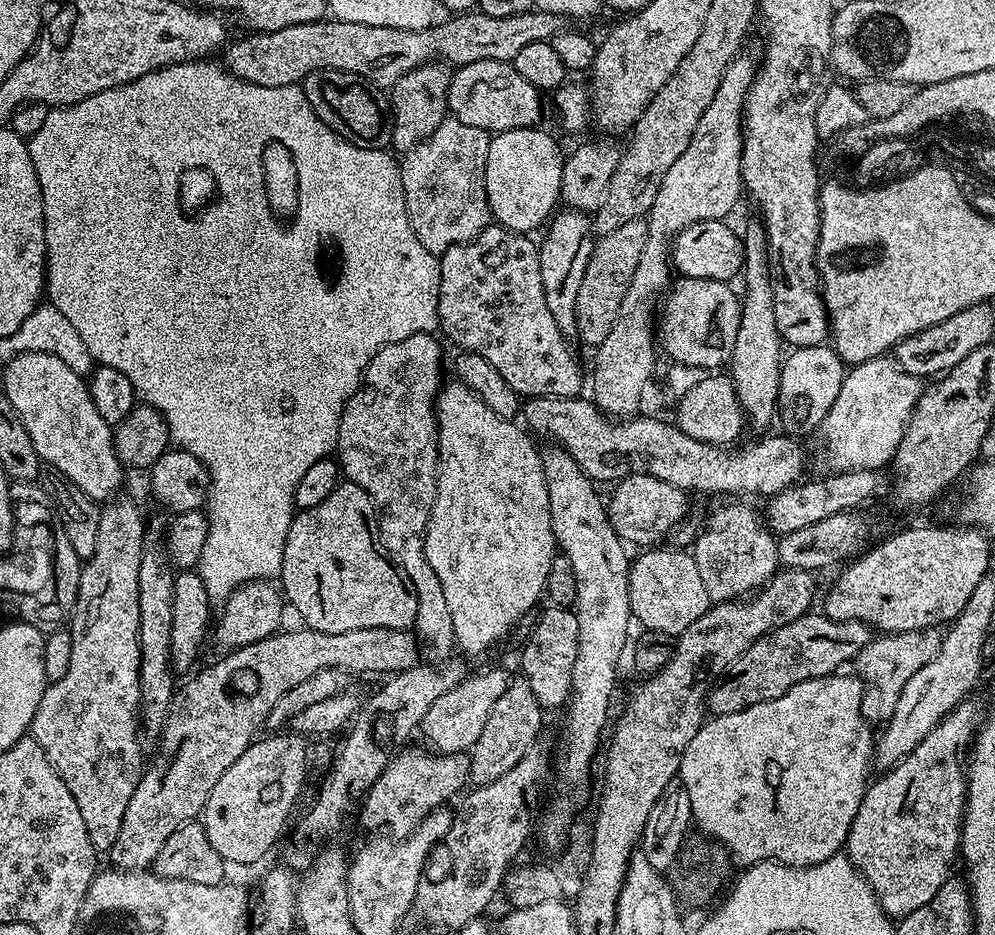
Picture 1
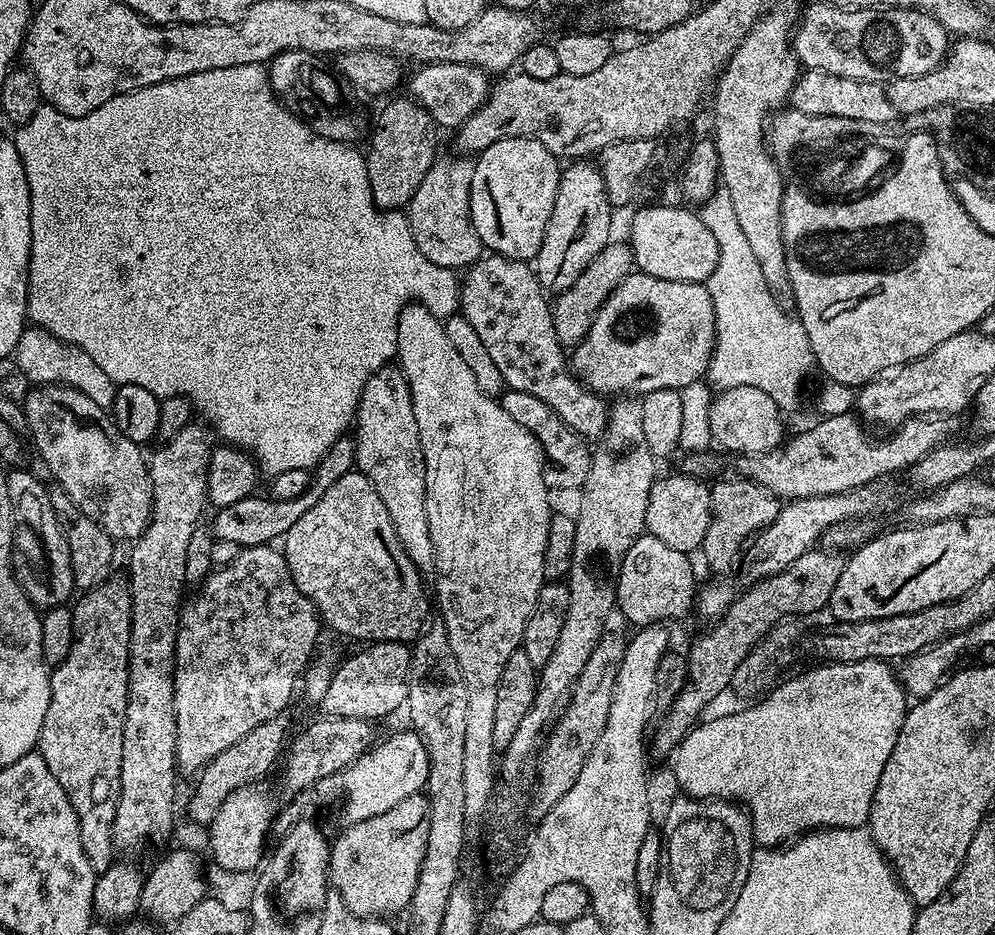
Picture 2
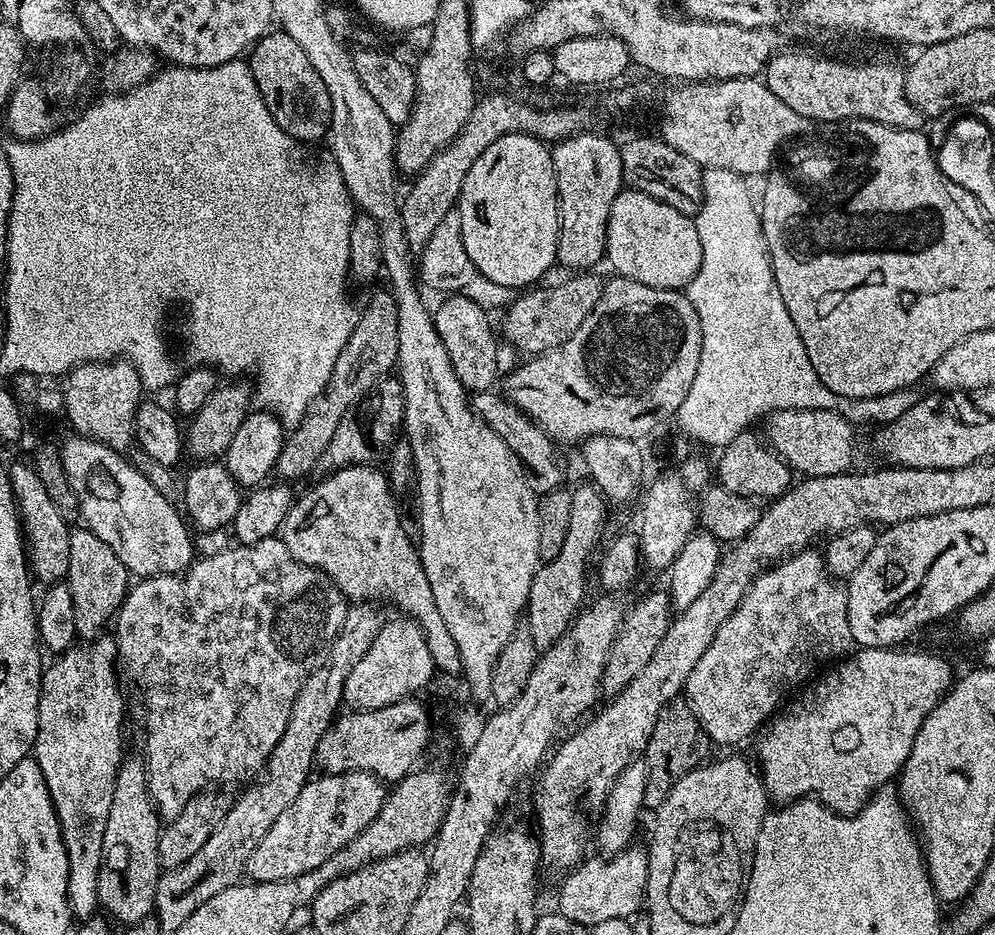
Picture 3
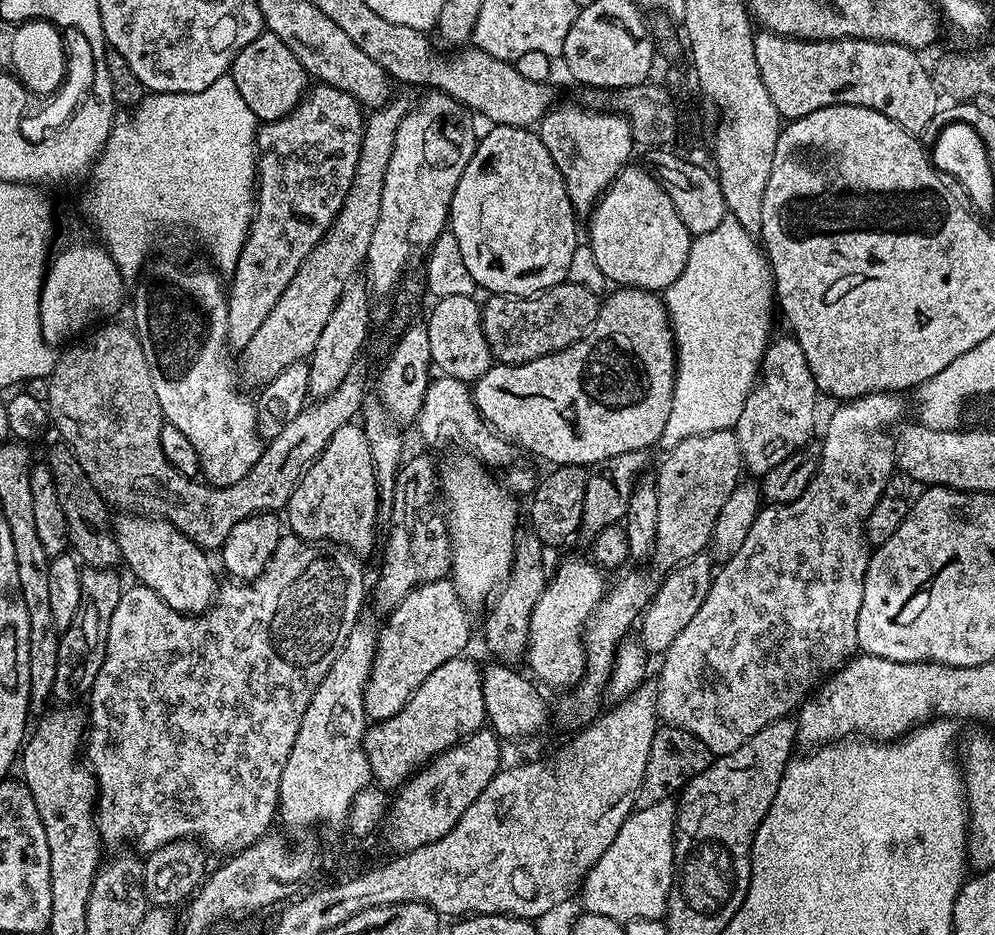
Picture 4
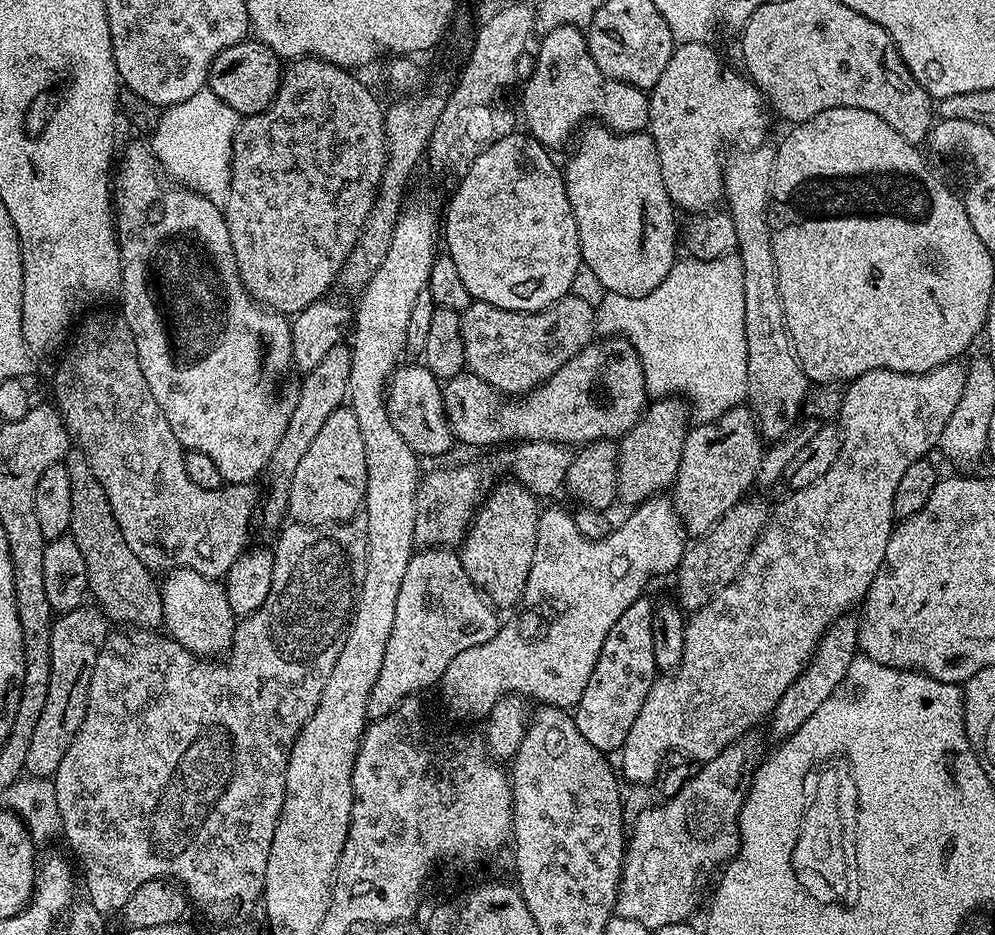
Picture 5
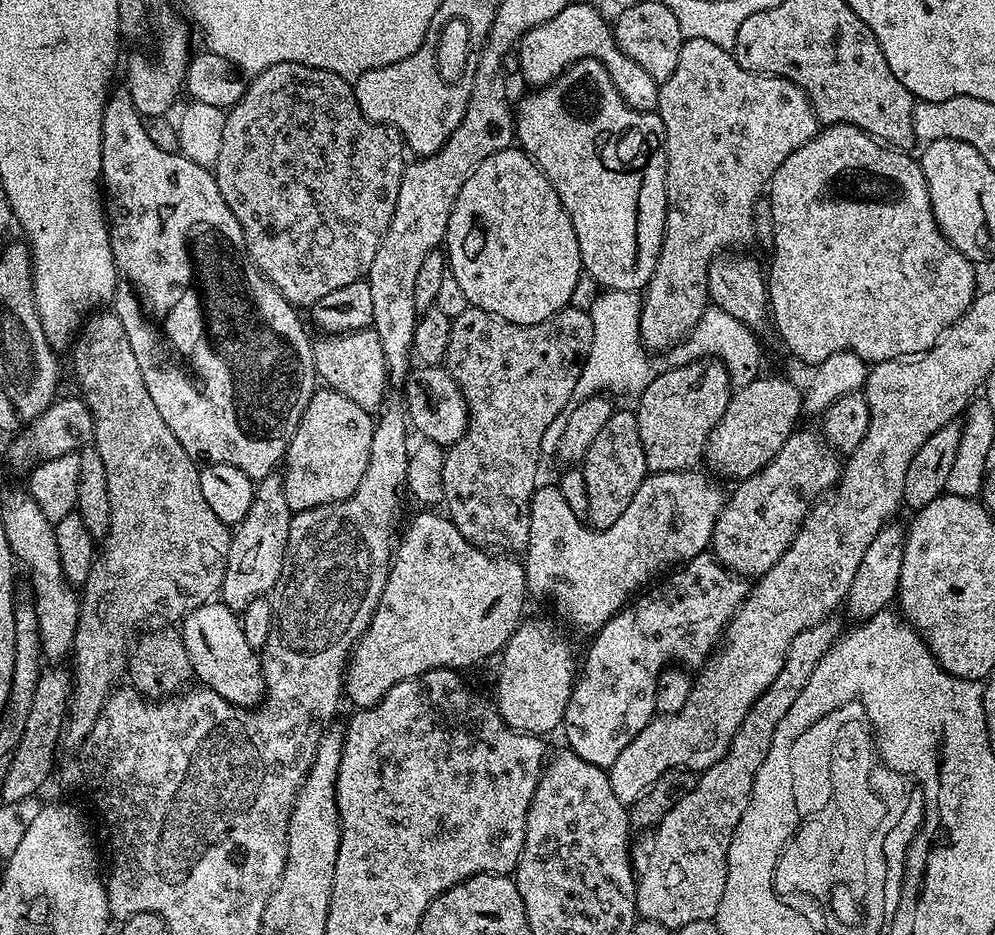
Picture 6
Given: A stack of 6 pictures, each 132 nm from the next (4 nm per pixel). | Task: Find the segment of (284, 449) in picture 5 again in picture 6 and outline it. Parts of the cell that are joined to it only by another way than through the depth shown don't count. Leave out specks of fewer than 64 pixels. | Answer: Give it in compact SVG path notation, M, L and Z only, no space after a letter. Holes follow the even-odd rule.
M279 471L270 473L255 485L256 493L250 502L250 510L246 510L246 518L242 518L240 524L235 525L232 541L230 542L230 554L226 562L226 574L222 578L218 596L224 605L231 608L233 612L240 614L249 608L254 598L268 596L273 591L282 574L286 546L290 538L290 522L294 513L286 502L286 490L284 489L284 478Z

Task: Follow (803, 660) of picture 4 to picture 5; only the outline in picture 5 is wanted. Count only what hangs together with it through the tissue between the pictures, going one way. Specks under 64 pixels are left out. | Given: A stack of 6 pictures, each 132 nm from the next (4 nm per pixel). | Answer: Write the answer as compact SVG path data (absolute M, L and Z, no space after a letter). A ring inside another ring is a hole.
M960 362L943 364L923 374L906 374L879 368L862 374L845 387L848 389L843 389L838 413L840 449L834 466L830 466L830 470L826 470L826 474L822 474L822 478L818 478L818 482L810 482L810 486L789 491L787 493L789 496L777 508L771 509L768 524L760 533L760 539L752 548L748 561L745 562L744 569L736 576L736 580L726 585L707 604L695 609L687 617L685 649L682 652L681 664L671 674L661 675L653 682L650 694L646 694L646 702L642 702L642 710L638 710L638 718L634 718L634 726L630 726L630 734L626 734L624 747L619 749L620 766L618 764L618 768L622 776L622 771L624 771L629 785L655 781L662 768L660 755L670 751L671 748L676 752L685 752L686 755L693 756L696 762L707 762L713 760L718 754L722 754L722 750L726 750L726 746L730 746L747 732L753 731L759 720L767 721L771 717L782 694L786 694L788 687L804 673L804 668L812 661L812 655L816 653L816 647L819 646L820 639L824 637L824 632L838 617L845 615L851 609L848 608L851 604L859 605L867 594L868 587L874 582L874 578L882 566L882 558L886 558L886 546L892 537L894 490L898 490L898 482L902 482L902 474L906 474L907 468L914 466L914 462L925 459L929 455L928 451L939 445L942 430L946 430L946 422L950 422L950 414L954 414L954 406L958 406L958 398L964 389L965 379L966 368L963 363L960 365Z

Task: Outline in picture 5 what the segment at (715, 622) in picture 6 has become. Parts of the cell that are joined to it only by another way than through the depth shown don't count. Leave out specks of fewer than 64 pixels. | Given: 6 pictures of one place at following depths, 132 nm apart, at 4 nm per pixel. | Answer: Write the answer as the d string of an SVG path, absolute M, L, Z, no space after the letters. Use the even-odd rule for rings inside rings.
M648 598L638 599L614 626L610 626L594 674L590 674L590 682L586 682L586 690L582 690L582 698L574 709L578 730L605 754L624 747L626 734L630 734L630 726L634 726L634 718L638 718L638 710L642 710L642 702L646 702L646 694L650 694L652 684L658 678L651 634L653 607L653 601Z

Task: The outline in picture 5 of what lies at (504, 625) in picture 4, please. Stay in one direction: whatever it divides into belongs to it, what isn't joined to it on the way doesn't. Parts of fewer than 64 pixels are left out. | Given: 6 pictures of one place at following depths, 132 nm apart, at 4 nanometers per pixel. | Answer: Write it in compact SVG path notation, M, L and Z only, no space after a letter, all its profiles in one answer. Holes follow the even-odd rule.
M514 479L505 480L495 485L492 491L484 497L483 504L476 509L476 517L468 526L468 535L464 537L462 547L458 555L466 574L473 582L479 586L485 597L497 609L503 610L513 604L519 605L520 599L524 597L524 591L530 578L530 566L534 562L534 550L536 549L536 539L538 538L538 522L542 511L537 497L533 496L526 486L522 486Z

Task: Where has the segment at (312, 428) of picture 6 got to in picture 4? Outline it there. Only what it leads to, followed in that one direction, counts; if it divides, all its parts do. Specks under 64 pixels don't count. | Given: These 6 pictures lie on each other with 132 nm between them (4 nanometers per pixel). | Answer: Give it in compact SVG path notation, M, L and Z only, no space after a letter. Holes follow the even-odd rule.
M353 422L337 430L334 438L326 442L326 450L306 470L300 480L300 485L294 490L286 509L286 524L291 535L300 536L303 540L339 544L341 548L356 553L357 557L364 555L376 544L376 519L382 515L380 492L376 489L374 462L370 458L370 442L366 442L366 434L359 423Z

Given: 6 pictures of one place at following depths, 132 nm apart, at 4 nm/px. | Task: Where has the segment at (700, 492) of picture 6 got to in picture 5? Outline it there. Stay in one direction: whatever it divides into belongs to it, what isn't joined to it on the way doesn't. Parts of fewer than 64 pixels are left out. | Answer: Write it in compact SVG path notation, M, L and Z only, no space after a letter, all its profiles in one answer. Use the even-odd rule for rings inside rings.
M657 494L635 505L624 524L617 523L604 540L582 538L582 534L578 534L578 526L574 526L569 509L545 507L538 522L530 578L524 597L519 602L521 612L513 620L505 619L490 642L462 650L462 654L458 654L458 658L446 666L438 691L444 695L449 710L460 716L469 716L472 720L483 721L493 706L509 694L519 694L525 698L533 696L541 705L575 709L582 698L582 690L586 690L586 682L590 682L590 674L594 674L594 666L598 662L598 654L602 654L602 642L606 642L610 626L614 626L614 622L618 622L626 610L630 610L634 601L645 595L644 587L651 576L660 576L663 572L672 574L680 567L686 547L686 526L676 512L675 503L666 497Z

